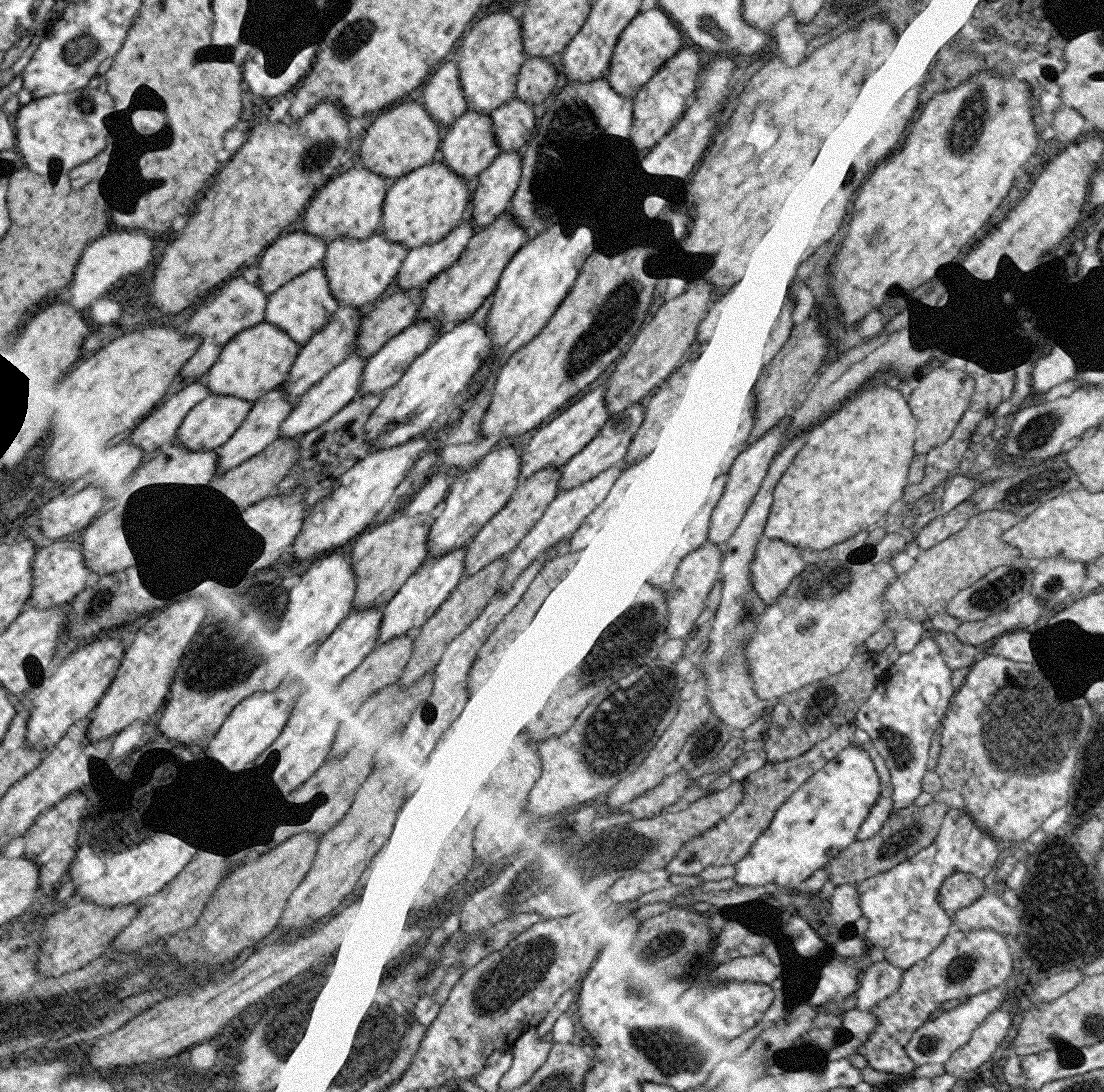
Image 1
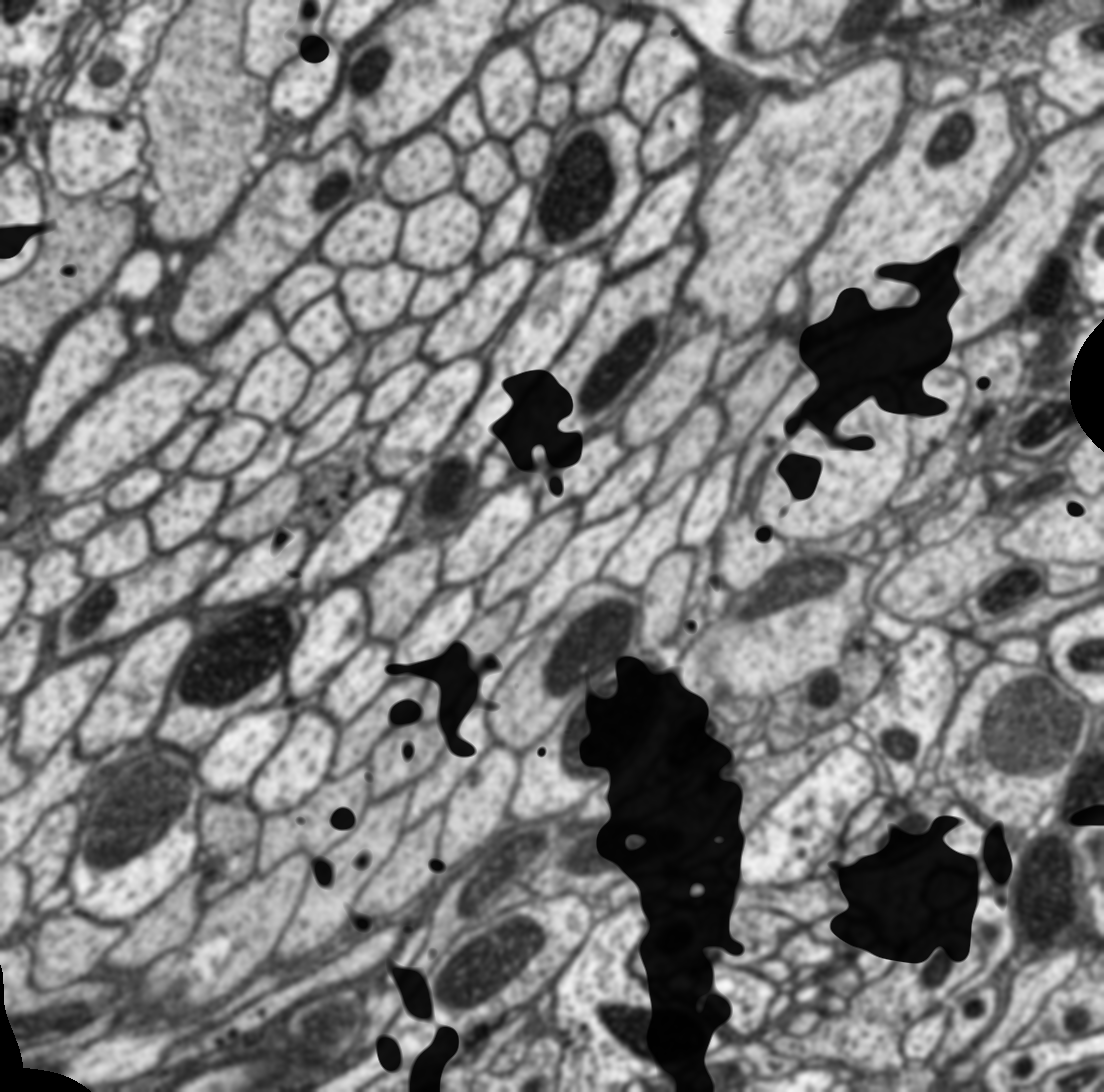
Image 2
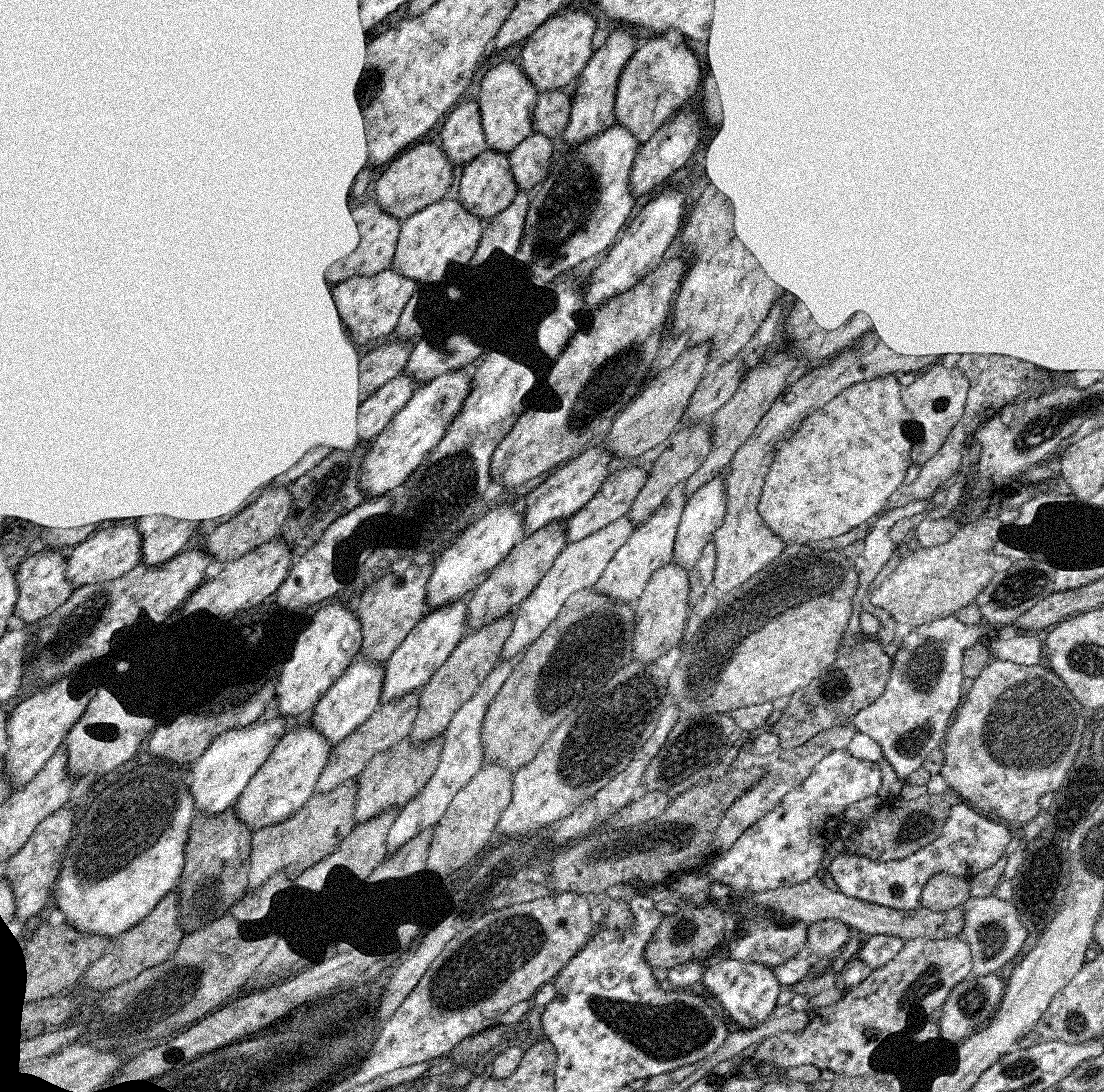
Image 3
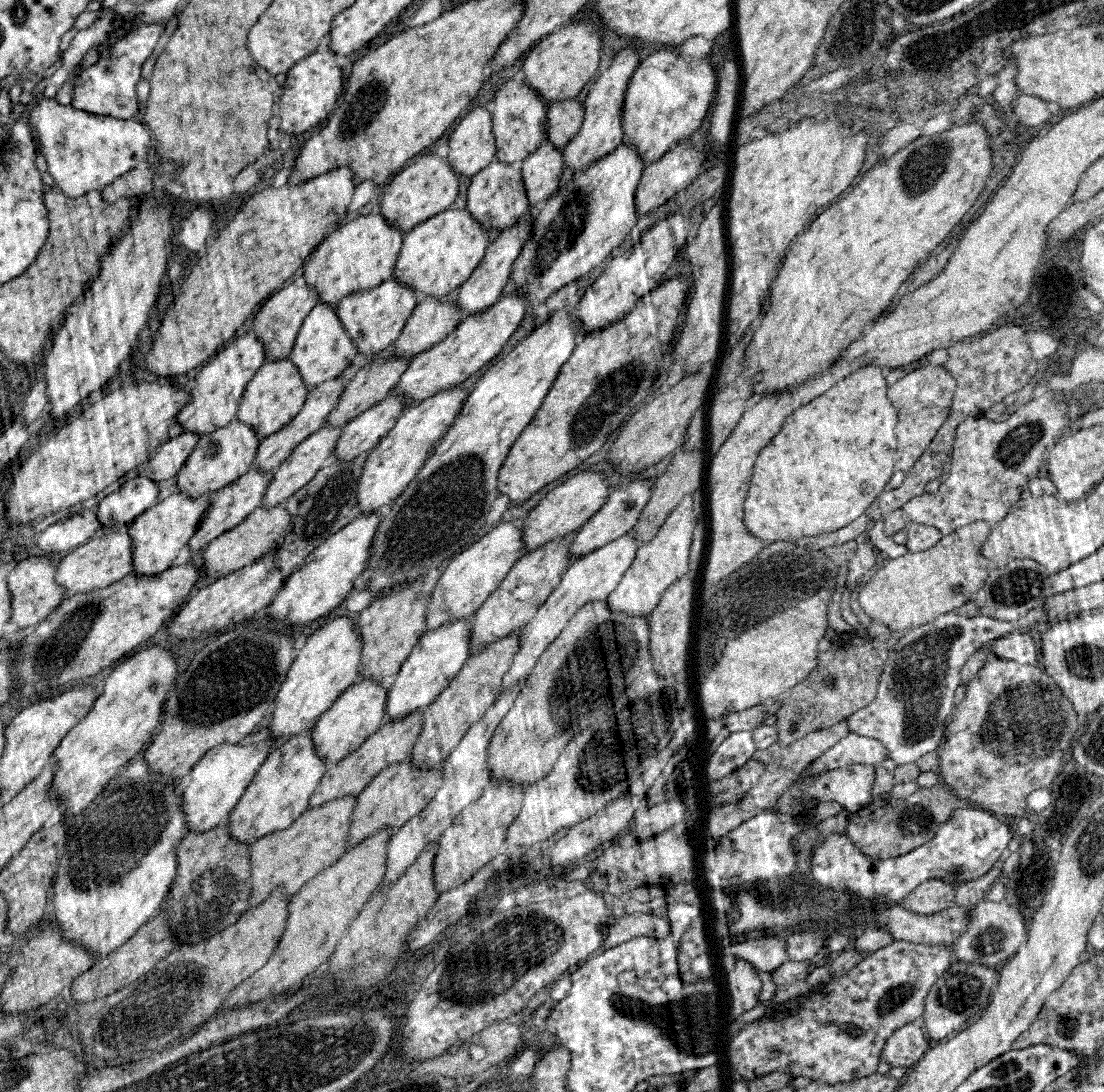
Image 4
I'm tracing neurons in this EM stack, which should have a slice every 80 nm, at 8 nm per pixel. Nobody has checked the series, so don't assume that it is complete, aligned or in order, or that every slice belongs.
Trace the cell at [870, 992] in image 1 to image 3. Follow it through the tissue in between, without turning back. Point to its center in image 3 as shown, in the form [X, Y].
[877, 950]

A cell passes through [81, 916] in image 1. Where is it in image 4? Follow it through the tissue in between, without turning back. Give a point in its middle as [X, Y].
[48, 964]

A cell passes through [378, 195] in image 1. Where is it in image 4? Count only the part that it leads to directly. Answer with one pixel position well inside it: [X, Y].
[358, 256]

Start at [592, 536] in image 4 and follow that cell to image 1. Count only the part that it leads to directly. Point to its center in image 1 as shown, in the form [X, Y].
[608, 448]

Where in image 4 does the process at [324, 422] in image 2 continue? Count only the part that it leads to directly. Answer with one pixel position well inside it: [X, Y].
[314, 452]

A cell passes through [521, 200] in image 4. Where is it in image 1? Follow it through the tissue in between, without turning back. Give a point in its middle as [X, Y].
[470, 147]

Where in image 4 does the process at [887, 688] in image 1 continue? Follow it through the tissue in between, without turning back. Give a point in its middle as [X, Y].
[922, 670]

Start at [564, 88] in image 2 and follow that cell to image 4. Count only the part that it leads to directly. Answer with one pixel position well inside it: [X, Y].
[563, 120]

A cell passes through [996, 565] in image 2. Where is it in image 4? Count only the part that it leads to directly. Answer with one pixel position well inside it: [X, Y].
[909, 591]

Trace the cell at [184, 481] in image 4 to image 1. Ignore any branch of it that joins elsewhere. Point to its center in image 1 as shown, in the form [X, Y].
[214, 420]

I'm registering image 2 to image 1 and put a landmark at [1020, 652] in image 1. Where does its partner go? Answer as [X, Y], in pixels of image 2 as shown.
[1023, 656]

